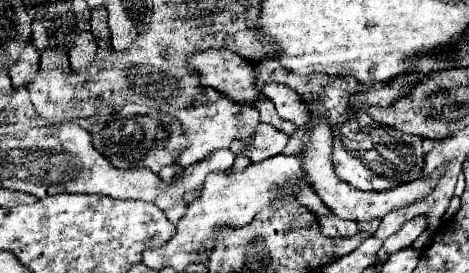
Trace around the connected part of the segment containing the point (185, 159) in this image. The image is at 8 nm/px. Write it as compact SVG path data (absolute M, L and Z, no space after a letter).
M221 97L213 103L207 101L201 105L191 105L191 107L179 109L175 113L175 119L181 123L183 135L187 135L187 139L189 139L189 147L177 155L177 163L187 167L187 165L197 163L199 159L207 157L207 153L211 153L215 149L229 147L233 139L239 139L239 135L247 135L247 131L253 131L259 125L259 111L255 111L255 107L251 107L251 105L237 105L235 101Z

